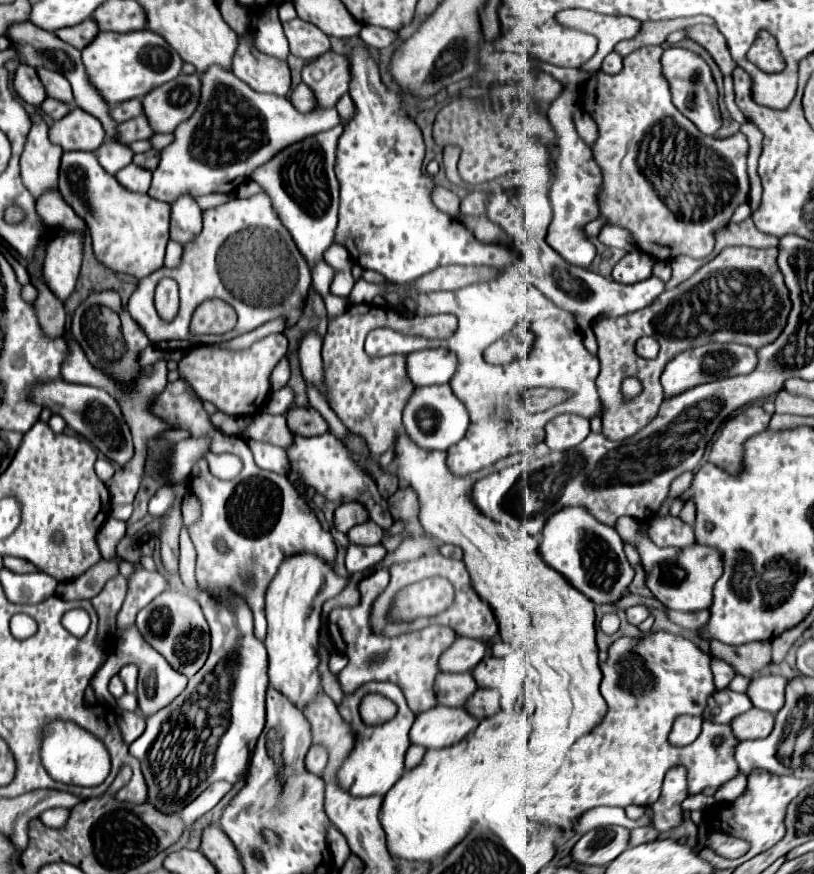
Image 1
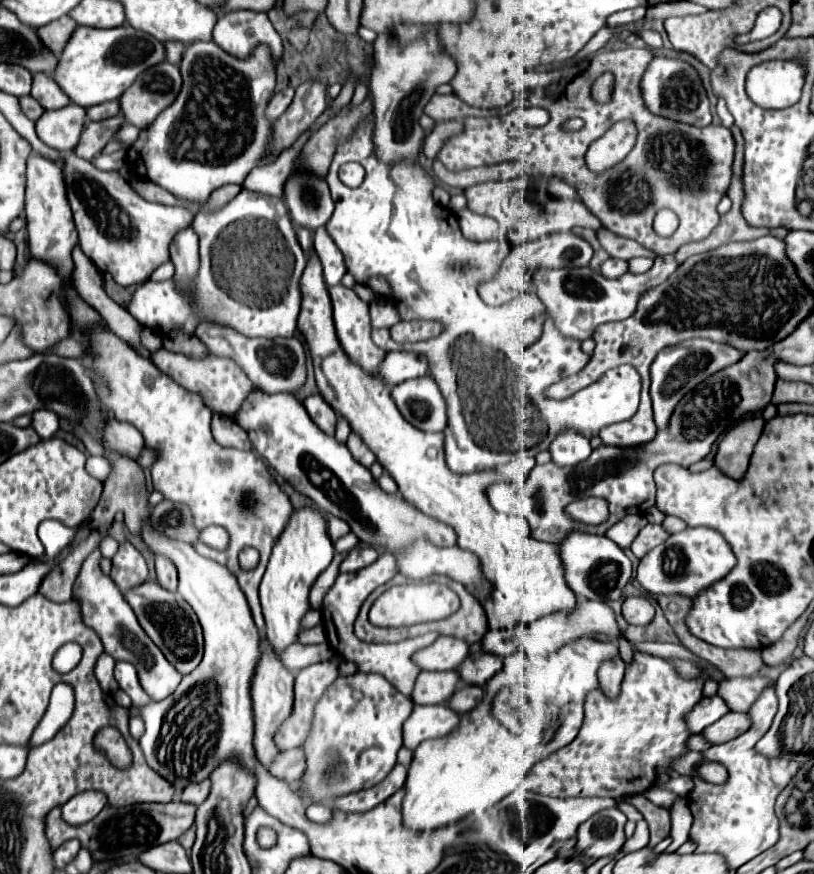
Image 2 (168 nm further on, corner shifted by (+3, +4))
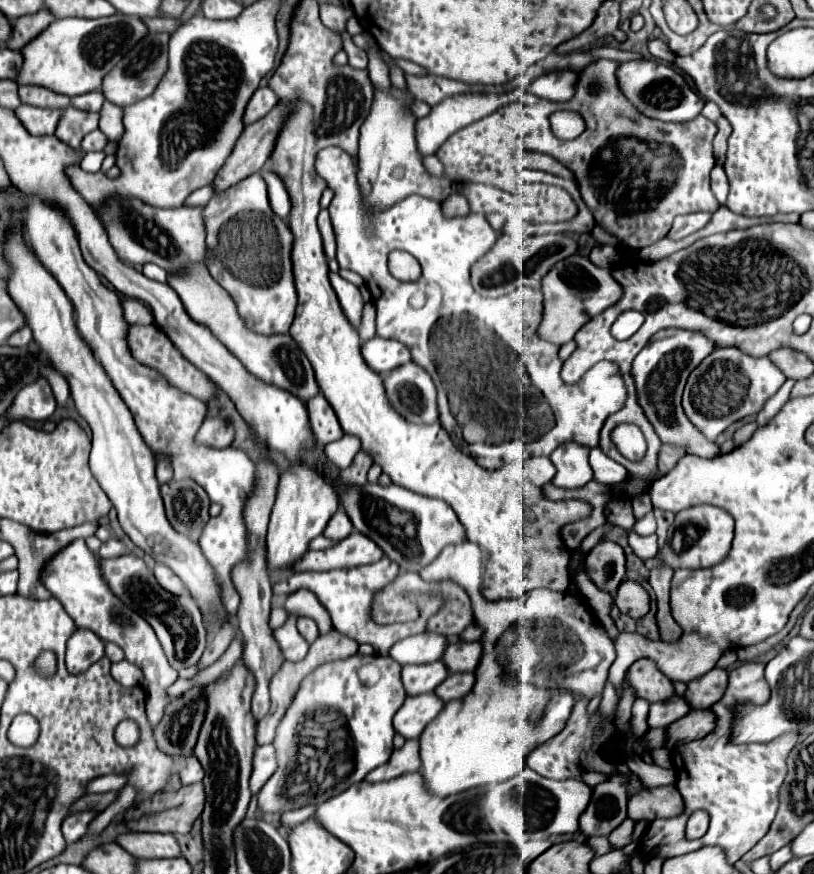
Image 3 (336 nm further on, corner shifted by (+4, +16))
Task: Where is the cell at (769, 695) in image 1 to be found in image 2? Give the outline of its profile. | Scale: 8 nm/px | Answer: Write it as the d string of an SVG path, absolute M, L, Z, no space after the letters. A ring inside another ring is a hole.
M751 676L751 678L729 678L719 684L717 694L727 700L731 712L747 712L751 704L763 694L763 690L771 688L775 680L767 676Z

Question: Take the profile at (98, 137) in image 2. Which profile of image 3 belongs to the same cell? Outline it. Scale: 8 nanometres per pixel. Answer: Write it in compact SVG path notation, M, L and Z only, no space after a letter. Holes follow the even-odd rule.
M70 106L62 112L62 120L58 122L56 136L62 142L70 144L72 148L80 148L80 140L96 128L98 128L98 114L84 112L84 110Z

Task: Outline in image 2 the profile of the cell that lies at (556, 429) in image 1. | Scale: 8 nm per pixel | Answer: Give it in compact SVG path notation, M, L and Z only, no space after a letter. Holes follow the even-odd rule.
M567 428L567 432L559 432L549 448L551 460L559 466L575 466L585 460L591 450L593 448L589 440L585 436L579 436L579 432L571 432L571 428Z

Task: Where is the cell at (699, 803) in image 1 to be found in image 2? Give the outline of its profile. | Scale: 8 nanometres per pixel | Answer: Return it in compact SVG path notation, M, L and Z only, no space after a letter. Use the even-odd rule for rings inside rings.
M657 786L649 788L649 790L645 792L645 796L647 796L653 804L657 804L657 806L661 806L661 808L667 808L667 810L669 810L669 804L675 804L675 800L677 800L677 794L667 792L667 790L659 790Z

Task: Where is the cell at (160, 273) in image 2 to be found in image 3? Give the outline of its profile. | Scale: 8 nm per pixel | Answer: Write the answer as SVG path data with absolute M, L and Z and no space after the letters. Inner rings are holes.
M144 264L144 276L148 276L150 280L156 280L156 282L166 282L166 272L162 268L158 268L156 264Z

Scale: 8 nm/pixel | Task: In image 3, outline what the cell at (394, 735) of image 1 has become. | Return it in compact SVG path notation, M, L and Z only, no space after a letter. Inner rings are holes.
M354 654L340 662L336 660L330 664L322 664L322 668L310 672L310 676L306 676L306 680L302 680L292 704L288 706L286 714L280 720L276 738L272 742L276 748L278 768L270 776L270 780L262 786L262 790L258 792L258 808L264 814L282 814L286 810L302 808L306 804L318 806L318 804L326 802L328 798L338 796L352 784L364 780L364 776L370 770L388 762L388 758L394 750L392 738L396 734L394 726L392 726L392 718L406 698L406 692L404 692L402 680L400 680L400 670L402 670L402 666L394 660L390 660L388 656ZM364 664L376 664L382 672L380 680L372 686L364 684L358 678L358 668Z

